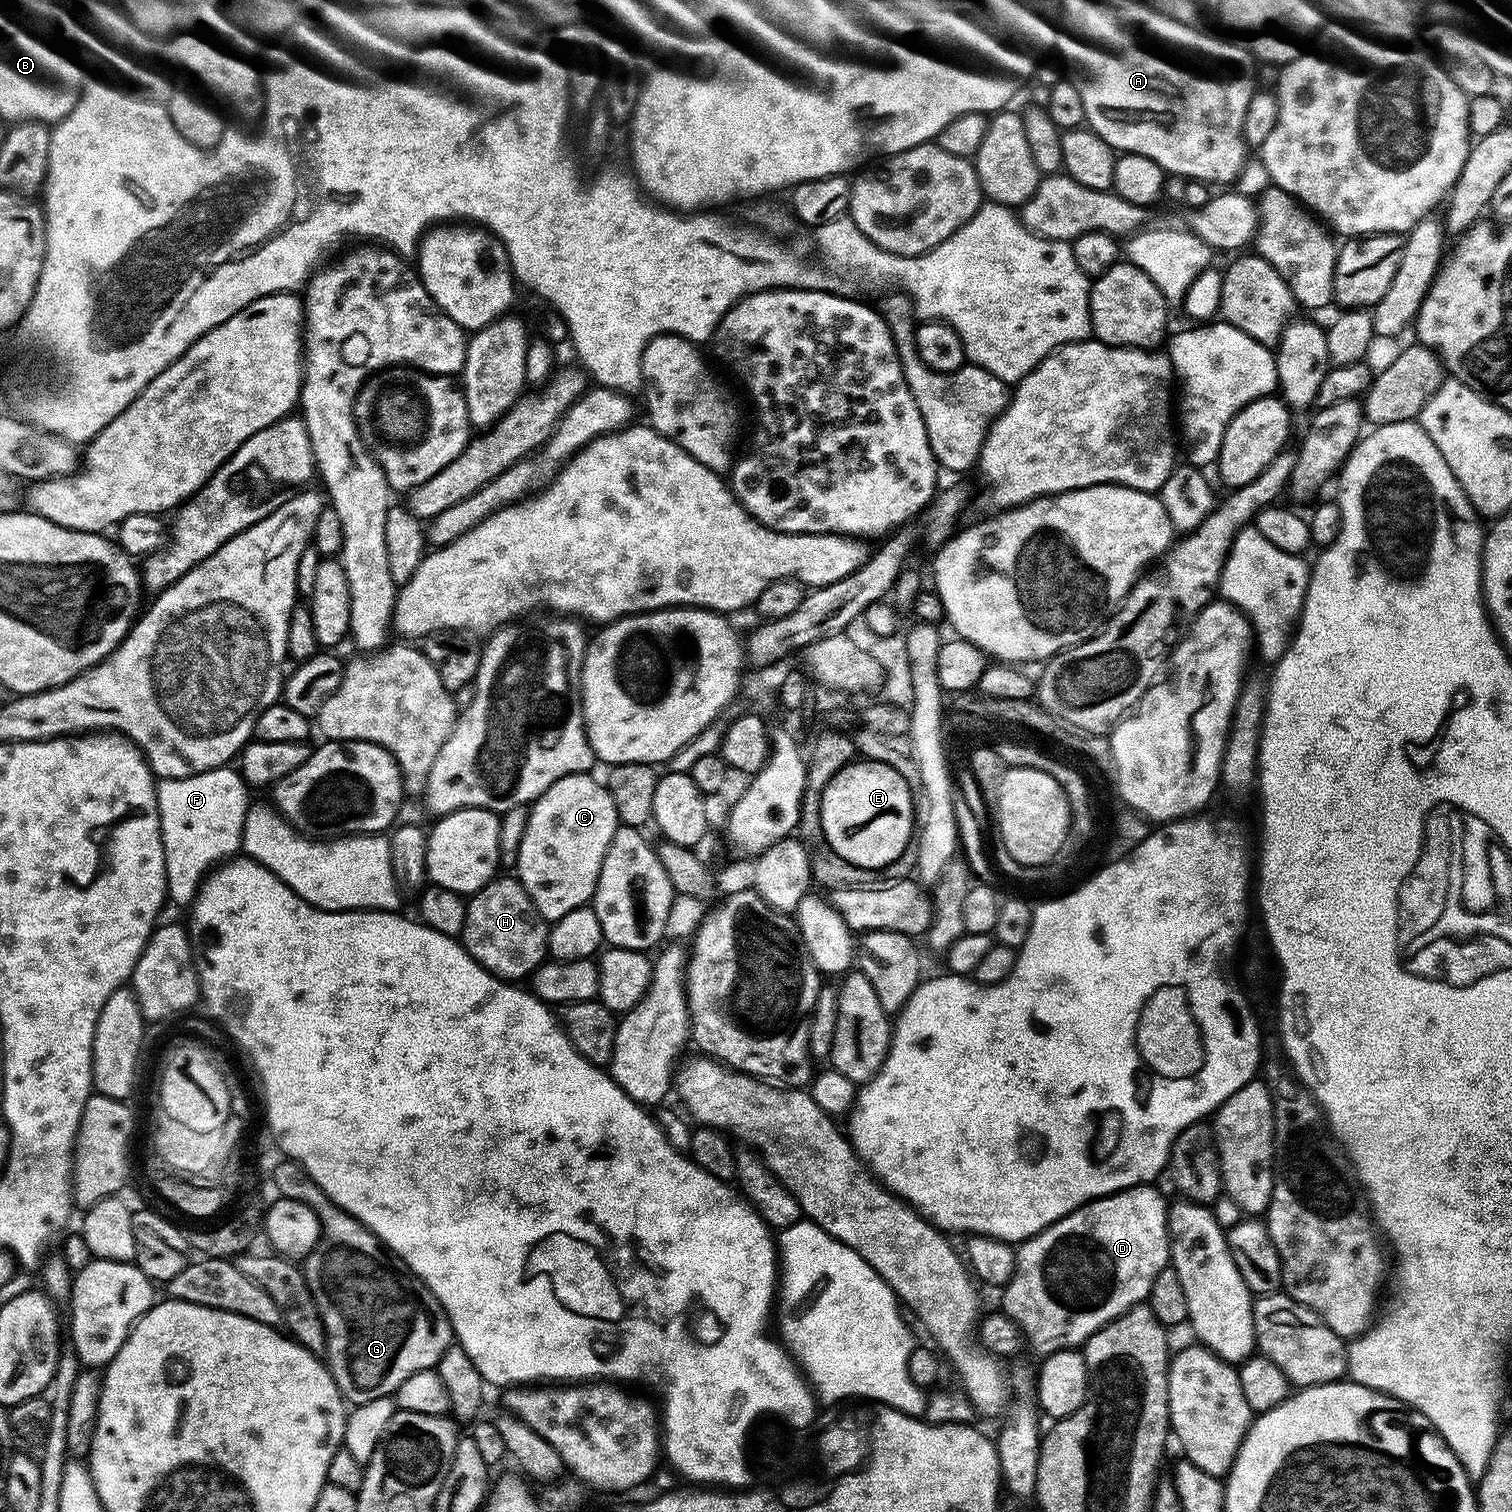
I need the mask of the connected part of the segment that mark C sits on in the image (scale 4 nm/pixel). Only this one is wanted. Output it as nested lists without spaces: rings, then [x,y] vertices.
[[[594,775],[564,776],[536,797],[528,814],[526,834],[520,843],[515,871],[518,873],[520,885],[524,887],[540,915],[548,922],[561,920],[566,914],[570,914],[570,910],[585,907],[595,896],[602,862],[618,827],[612,795],[601,781],[599,784],[592,776]]]

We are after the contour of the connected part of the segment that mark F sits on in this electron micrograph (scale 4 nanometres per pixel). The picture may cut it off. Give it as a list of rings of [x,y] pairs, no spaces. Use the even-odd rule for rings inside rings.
[[[232,766],[212,768],[208,772],[196,772],[193,776],[177,780],[161,779],[157,783],[156,801],[160,811],[160,833],[166,854],[167,899],[171,903],[173,900],[176,904],[191,905],[209,873],[221,862],[235,857],[241,851],[244,823],[250,807],[248,791],[250,788],[243,775]]]

